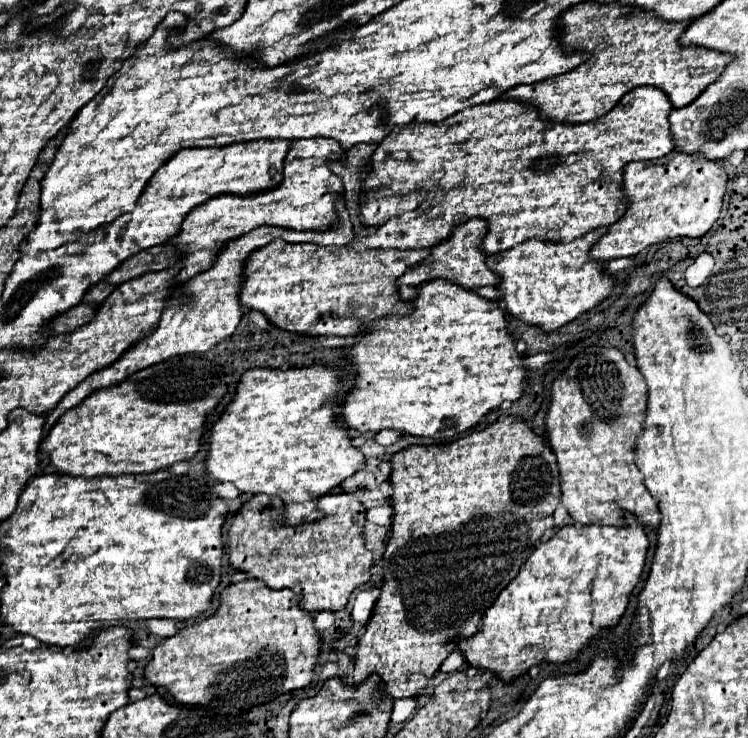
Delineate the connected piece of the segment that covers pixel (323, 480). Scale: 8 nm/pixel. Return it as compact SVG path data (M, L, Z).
M325 366L291 370L253 368L243 372L231 402L209 430L209 448L203 460L207 476L217 482L233 482L243 494L267 494L281 498L281 510L269 506L265 512L275 520L281 518L281 522L289 526L315 520L307 518L307 506L313 504L319 496L327 494L331 488L339 486L347 476L355 474L365 462L363 454L351 444L347 428L337 422L339 396L343 398L339 374Z

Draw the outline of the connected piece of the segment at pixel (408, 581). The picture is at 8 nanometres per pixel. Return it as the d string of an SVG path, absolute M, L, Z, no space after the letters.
M499 416L497 422L493 422L491 426L483 428L483 430L475 430L455 442L449 444L433 444L433 446L409 446L403 448L399 452L395 452L391 456L391 474L389 474L389 482L393 486L393 496L391 496L391 508L393 508L393 524L391 524L391 532L389 532L389 540L387 540L387 550L383 554L383 584L381 584L381 596L377 598L375 610L371 620L365 626L365 634L359 638L357 644L357 664L355 664L355 684L363 682L367 676L371 674L379 674L381 676L381 692L387 692L391 698L407 698L407 696L419 696L421 690L427 686L427 678L431 678L443 658L433 658L433 646L437 644L453 644L455 638L459 636L471 636L479 630L479 622L483 612L497 600L499 592L509 584L509 580L513 580L523 564L523 560L527 558L527 554L535 548L537 540L543 536L545 530L553 528L553 512L559 504L561 498L561 490L559 490L559 472L557 472L557 460L553 450L547 446L547 442L543 438L539 438L531 426L527 422L523 422L521 418L515 416Z

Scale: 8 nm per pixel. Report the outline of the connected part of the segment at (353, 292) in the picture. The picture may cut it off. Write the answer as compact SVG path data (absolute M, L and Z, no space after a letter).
M277 238L247 256L239 302L265 314L271 324L293 334L355 336L363 332L365 322L411 312L397 296L395 280L427 256L427 248L357 252L347 246L289 244Z

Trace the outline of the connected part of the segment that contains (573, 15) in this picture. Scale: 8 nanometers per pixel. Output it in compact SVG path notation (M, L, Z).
M583 2L565 10L557 20L557 40L567 48L567 52L577 50L577 46L587 54L587 60L573 68L571 72L553 76L543 82L535 82L531 86L515 86L501 94L499 98L511 98L523 104L531 104L537 108L539 118L549 122L567 122L567 124L581 124L591 122L603 114L607 114L629 90L637 86L657 86L661 88L675 108L683 108L691 104L711 82L719 78L731 56L707 50L707 48L681 48L677 44L679 34L685 30L687 22L665 24L663 20L655 20L651 12L643 12L641 8L623 8L621 4L595 4Z

